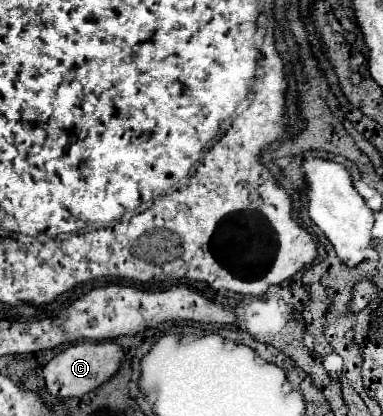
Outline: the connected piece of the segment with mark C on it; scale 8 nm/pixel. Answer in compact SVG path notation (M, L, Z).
M80 342L62 350L44 366L44 380L48 392L54 396L60 398L84 396L100 388L104 382L108 382L120 370L122 362L124 362L124 348L116 342Z

